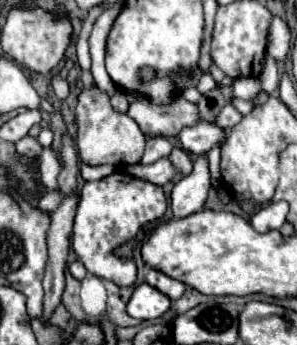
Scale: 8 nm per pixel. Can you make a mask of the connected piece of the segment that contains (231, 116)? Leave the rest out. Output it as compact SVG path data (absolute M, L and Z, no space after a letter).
M226 104L224 110L220 112L220 128L224 128L224 130L230 130L230 128L236 126L240 120L242 120L242 114L240 114L232 104Z

